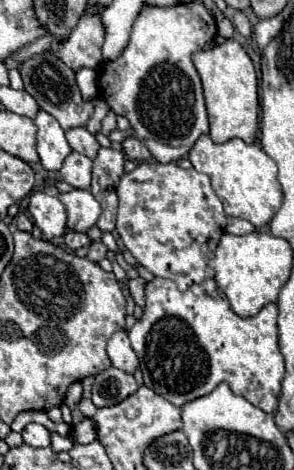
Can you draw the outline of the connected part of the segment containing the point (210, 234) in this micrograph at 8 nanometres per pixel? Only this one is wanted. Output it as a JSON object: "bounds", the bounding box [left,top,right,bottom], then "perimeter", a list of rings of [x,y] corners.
{"bounds":[117,161,227,291],"perimeter":[[[145,161],[139,163],[131,173],[125,173],[121,177],[121,181],[117,183],[117,195],[119,195],[117,233],[121,235],[121,241],[125,243],[129,253],[145,269],[149,269],[155,277],[175,281],[181,291],[213,275],[213,269],[207,263],[213,257],[219,237],[225,231],[227,217],[207,175],[195,169],[181,169],[175,163]]]}

